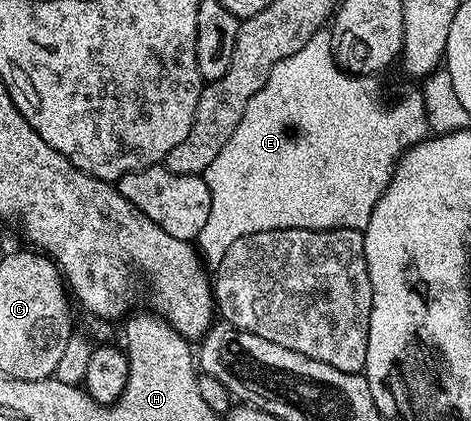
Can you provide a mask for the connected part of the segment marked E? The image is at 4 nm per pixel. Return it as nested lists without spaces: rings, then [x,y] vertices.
[[[321,30],[298,50],[298,54],[290,54],[290,58],[282,58],[270,70],[270,78],[266,78],[266,86],[250,98],[250,103],[246,105],[246,114],[242,114],[242,122],[238,122],[238,127],[234,129],[234,134],[230,134],[226,146],[222,146],[215,157],[214,162],[204,171],[204,181],[210,190],[210,215],[206,218],[206,226],[202,226],[198,237],[198,251],[209,265],[215,266],[222,262],[222,254],[238,242],[246,234],[258,234],[262,230],[286,230],[287,228],[305,228],[306,230],[330,230],[331,228],[354,228],[362,230],[370,222],[370,214],[374,214],[374,206],[378,206],[378,198],[386,190],[388,183],[392,181],[392,176],[396,173],[396,163],[400,161],[403,153],[409,148],[420,143],[429,135],[430,129],[427,122],[426,106],[423,105],[423,94],[420,90],[408,92],[401,100],[396,100],[393,104],[384,104],[380,97],[380,84],[376,76],[350,76],[336,64],[336,59],[332,57],[332,33],[328,30]]]

